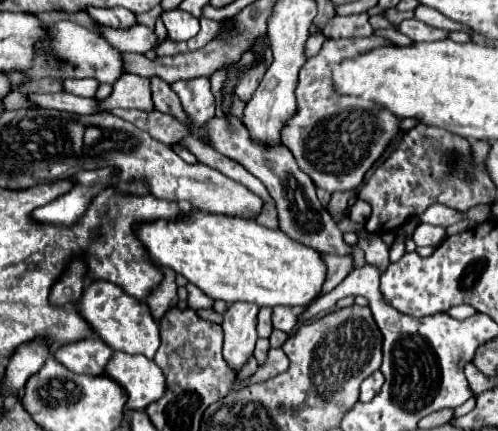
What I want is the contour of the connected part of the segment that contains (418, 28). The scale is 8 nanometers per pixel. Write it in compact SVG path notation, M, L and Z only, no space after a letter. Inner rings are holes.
M404 19L398 25L398 31L404 33L404 35L408 35L412 41L440 41L440 39L448 37L448 31L430 27L426 23L418 21L418 19Z

